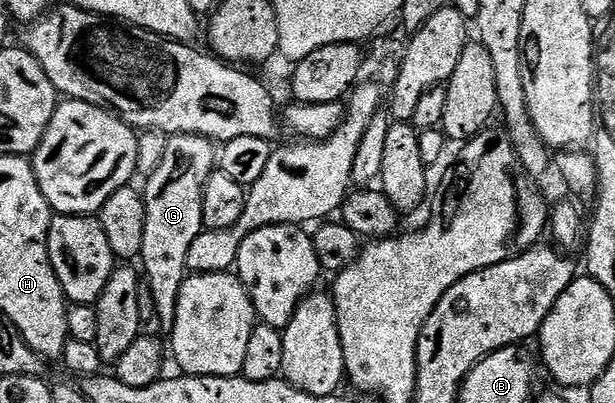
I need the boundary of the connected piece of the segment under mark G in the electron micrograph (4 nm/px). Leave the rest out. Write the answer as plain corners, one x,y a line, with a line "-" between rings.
176,134
168,137
165,156
155,171
146,175
147,187
142,187
145,204
145,240
141,255
141,274
153,294
156,309
154,321
163,332
175,326
177,300
181,284
188,277
187,257
193,240
205,230
203,225
203,193
209,176
217,169
217,146
210,138
196,134

